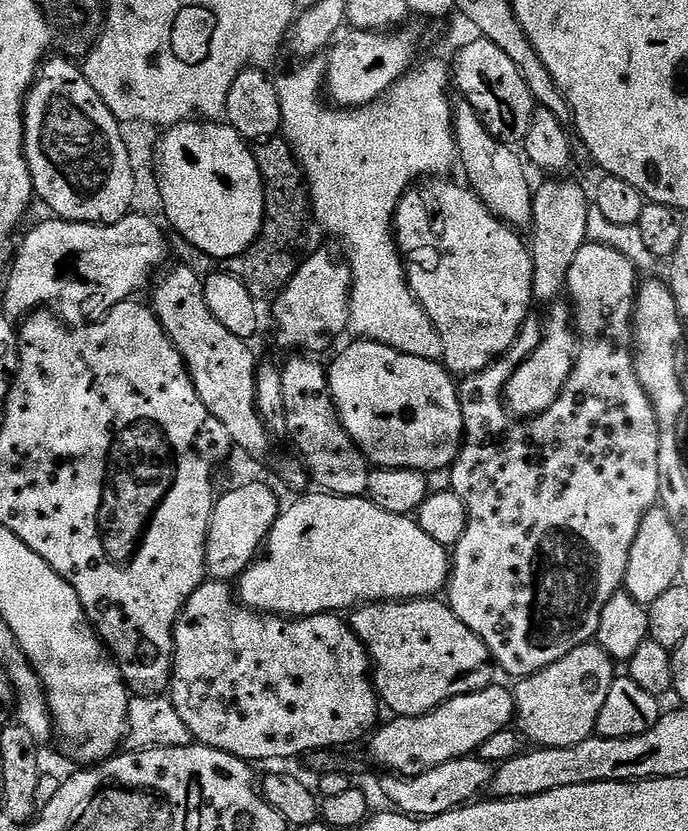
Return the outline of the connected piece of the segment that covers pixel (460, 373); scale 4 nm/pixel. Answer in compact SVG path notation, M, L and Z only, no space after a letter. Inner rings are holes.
M452 188L445 196L412 196L413 194L405 194L400 197L396 214L392 217L392 227L396 238L396 248L400 251L400 258L404 261L404 275L408 281L408 288L416 295L416 301L424 307L425 314L430 318L430 322L436 328L437 334L442 342L442 350L444 351L442 363L449 373L455 374L457 377L463 378L471 376L473 372L481 372L486 366L490 366L495 360L500 359L509 346L516 340L524 326L525 320L529 319L528 312L534 305L534 297L532 295L532 253L529 245L526 243L519 231L512 225L504 223L493 214L490 209L485 206L480 197L471 191L463 192L460 188Z

